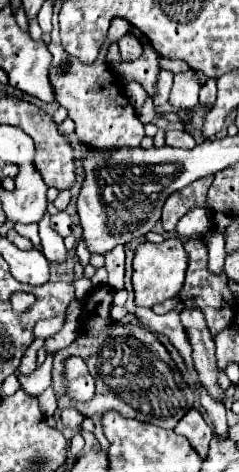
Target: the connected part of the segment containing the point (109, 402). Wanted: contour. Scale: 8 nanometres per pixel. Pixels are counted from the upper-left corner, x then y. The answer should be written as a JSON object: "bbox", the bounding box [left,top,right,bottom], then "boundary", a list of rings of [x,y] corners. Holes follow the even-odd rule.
{"bbox":[51,285,192,451],"boundary":[[[102,285],[92,289],[92,293],[82,305],[80,335],[70,343],[70,347],[56,351],[52,363],[51,386],[58,399],[57,410],[74,405],[78,411],[82,411],[84,417],[90,417],[96,427],[94,435],[104,451],[110,447],[106,435],[102,433],[104,411],[114,409],[122,417],[154,423],[164,429],[174,429],[176,423],[182,419],[182,415],[188,411],[188,407],[192,405],[192,387],[184,383],[166,347],[146,327],[136,327],[132,323],[120,323],[112,319],[110,317],[112,299],[114,299],[114,291],[110,287]],[[68,355],[82,357],[88,363],[92,377],[96,379],[96,395],[88,403],[70,401],[66,395],[63,362]]]}

